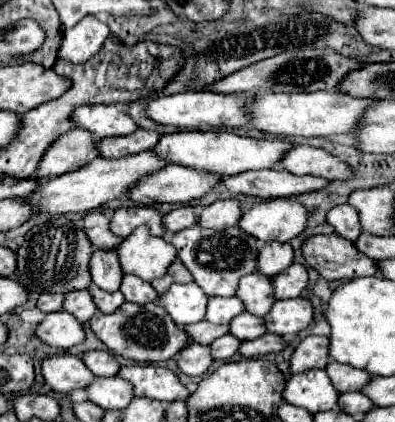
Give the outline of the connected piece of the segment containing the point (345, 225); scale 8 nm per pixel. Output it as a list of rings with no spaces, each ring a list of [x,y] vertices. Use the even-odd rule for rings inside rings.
[[[337,205],[327,213],[327,223],[335,227],[335,233],[355,241],[361,235],[361,223],[359,223],[359,213],[351,205]]]

